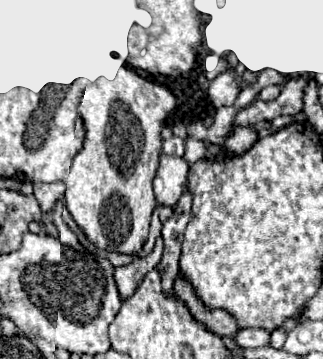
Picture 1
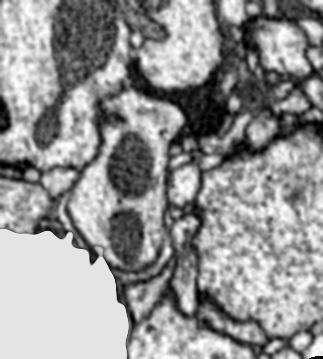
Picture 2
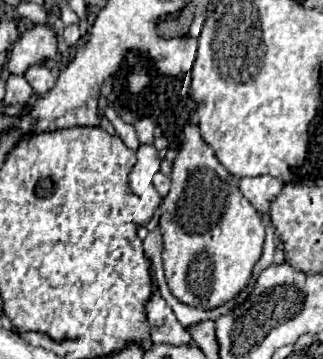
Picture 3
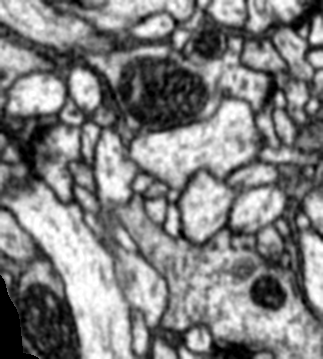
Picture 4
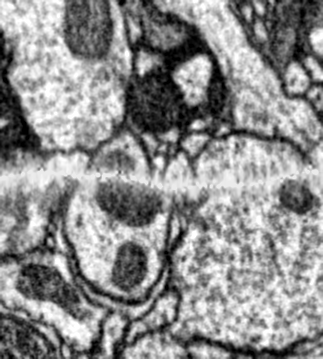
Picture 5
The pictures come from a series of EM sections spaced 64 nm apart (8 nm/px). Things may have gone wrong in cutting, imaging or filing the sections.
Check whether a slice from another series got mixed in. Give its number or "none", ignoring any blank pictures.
4

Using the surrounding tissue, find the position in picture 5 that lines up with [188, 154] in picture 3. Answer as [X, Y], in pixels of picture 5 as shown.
[134, 134]

